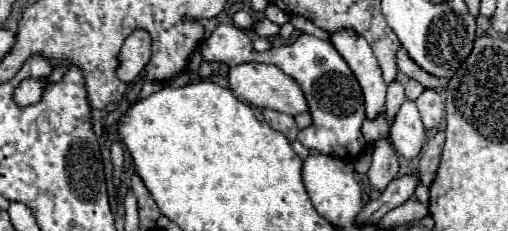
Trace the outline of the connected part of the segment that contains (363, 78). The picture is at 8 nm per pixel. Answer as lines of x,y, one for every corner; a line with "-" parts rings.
349,29
333,33
331,43
341,53
341,57
347,61
347,65
351,67
353,75
357,77
357,81
363,89
367,117
375,119
379,115
385,115
387,83
383,81
379,63
373,55
369,43

